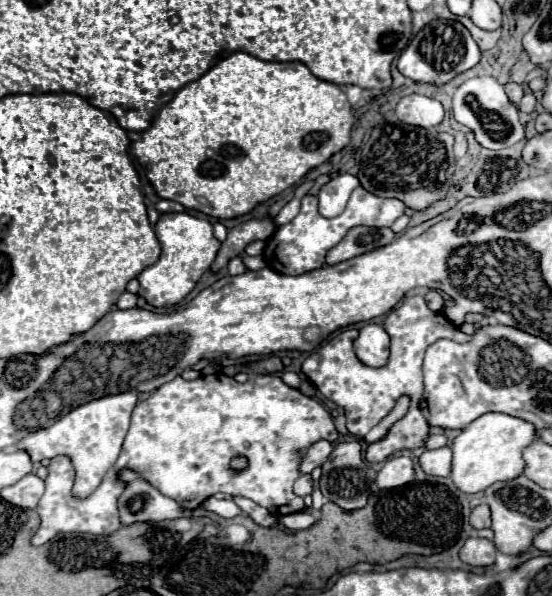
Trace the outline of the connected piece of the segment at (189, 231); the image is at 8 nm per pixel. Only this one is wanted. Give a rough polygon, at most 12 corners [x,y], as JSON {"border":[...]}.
{"border":[[162,213],[162,253],[138,275],[152,307],[194,289],[220,249],[210,221]]}

